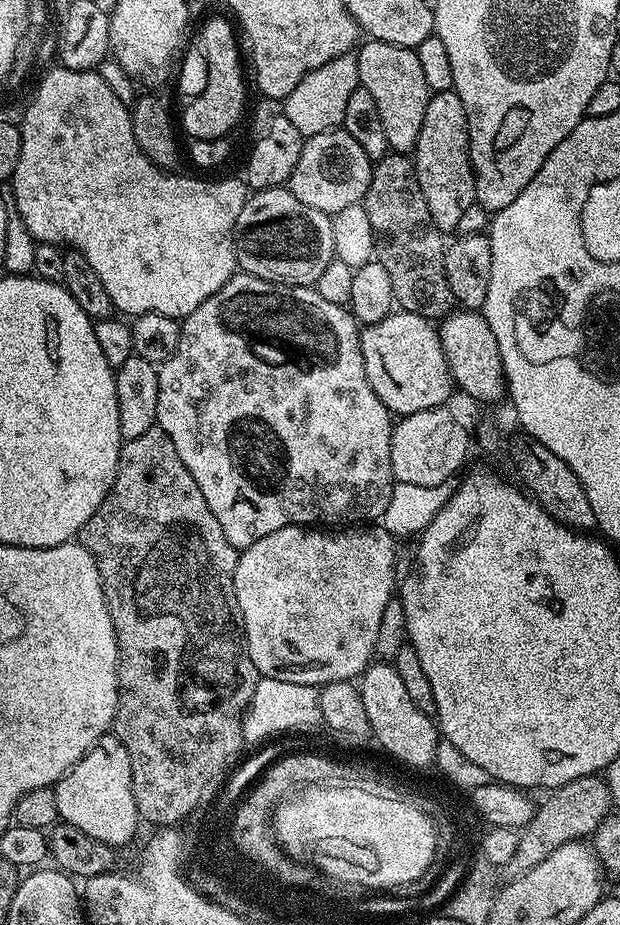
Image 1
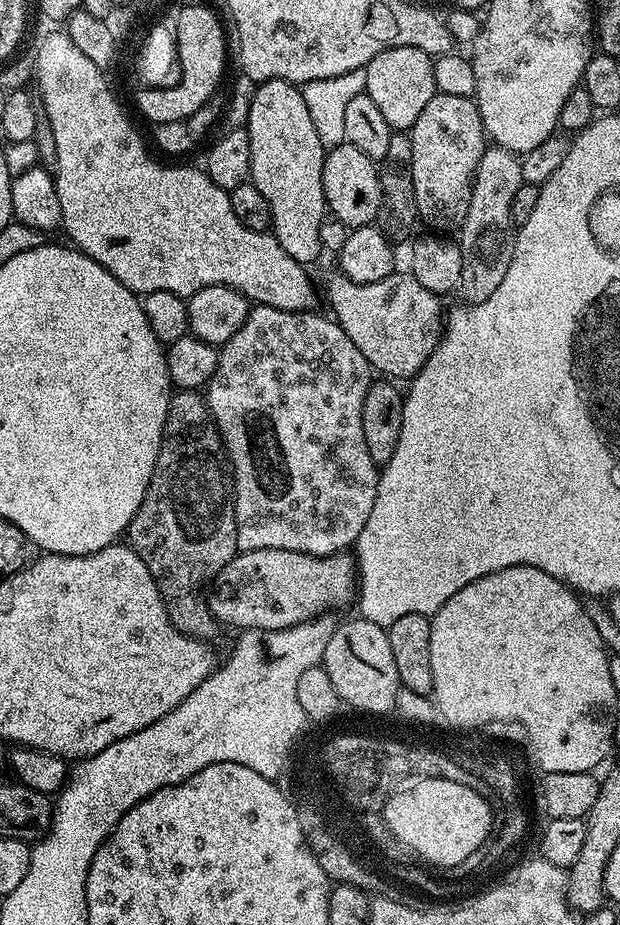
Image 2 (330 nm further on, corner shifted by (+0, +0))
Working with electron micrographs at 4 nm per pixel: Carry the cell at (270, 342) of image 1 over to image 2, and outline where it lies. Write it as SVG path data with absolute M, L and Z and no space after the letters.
M265 304L249 307L246 322L220 348L218 366L206 385L206 399L212 421L220 432L220 441L224 444L227 463L230 465L230 484L234 489L234 507L236 509L236 547L240 552L250 550L294 550L311 556L333 556L335 552L351 549L356 543L370 510L374 510L378 465L370 458L366 450L365 435L362 434L362 406L366 398L368 385L374 380L373 369L369 368L362 350L346 338L339 324L327 315L315 316L312 310L287 312L271 308Z

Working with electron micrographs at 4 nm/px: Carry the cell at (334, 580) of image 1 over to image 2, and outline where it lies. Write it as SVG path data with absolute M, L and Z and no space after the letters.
M250 550L240 552L231 562L211 577L206 592L208 608L221 625L233 624L236 630L266 630L277 632L318 616L331 613L332 608L344 608L353 603L358 592L356 561L347 551L333 556L311 556L294 550Z

